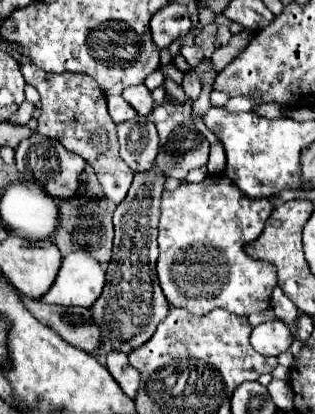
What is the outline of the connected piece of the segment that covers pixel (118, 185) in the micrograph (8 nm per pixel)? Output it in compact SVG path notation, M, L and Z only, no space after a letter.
M33 63L21 65L21 73L25 75L26 84L35 87L40 95L41 113L37 119L37 131L51 139L57 139L67 151L81 155L95 169L105 197L113 203L123 201L135 173L119 157L117 129L107 113L105 95L95 79L83 73L48 73L35 67Z

